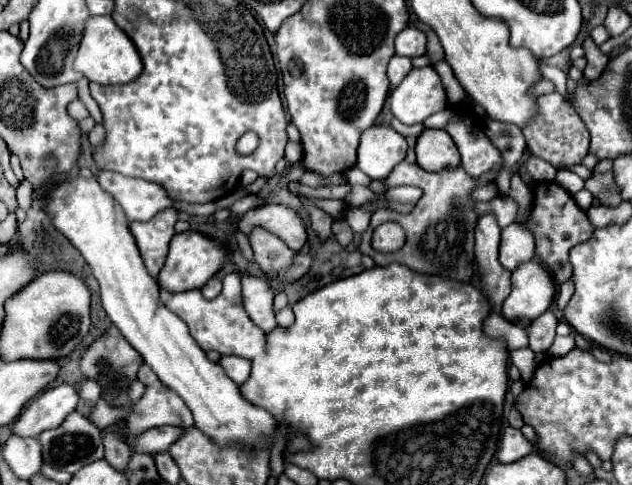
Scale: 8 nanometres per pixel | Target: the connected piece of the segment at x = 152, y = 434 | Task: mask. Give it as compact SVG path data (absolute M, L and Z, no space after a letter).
M161 426L151 428L137 440L137 448L147 452L167 452L171 444L175 444L185 434L185 428L179 426Z

